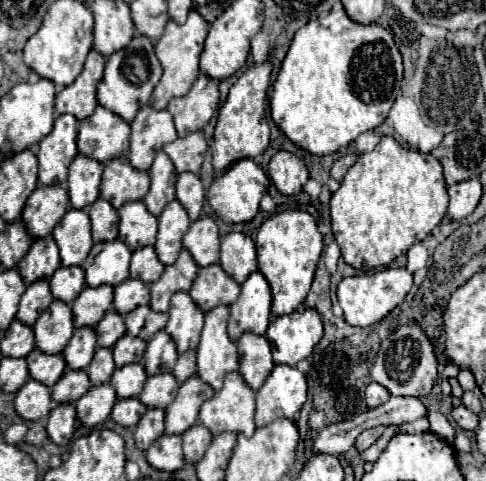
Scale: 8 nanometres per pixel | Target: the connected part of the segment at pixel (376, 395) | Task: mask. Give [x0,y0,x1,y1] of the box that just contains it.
[366,381,390,409]

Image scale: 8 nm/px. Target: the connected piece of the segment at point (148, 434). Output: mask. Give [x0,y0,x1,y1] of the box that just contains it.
[134,409,164,451]

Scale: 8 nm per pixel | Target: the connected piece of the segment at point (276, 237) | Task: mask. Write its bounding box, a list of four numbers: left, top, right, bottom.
[256,209,322,313]

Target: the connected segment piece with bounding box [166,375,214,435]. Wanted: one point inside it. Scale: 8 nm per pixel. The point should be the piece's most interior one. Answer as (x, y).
(183, 413)

